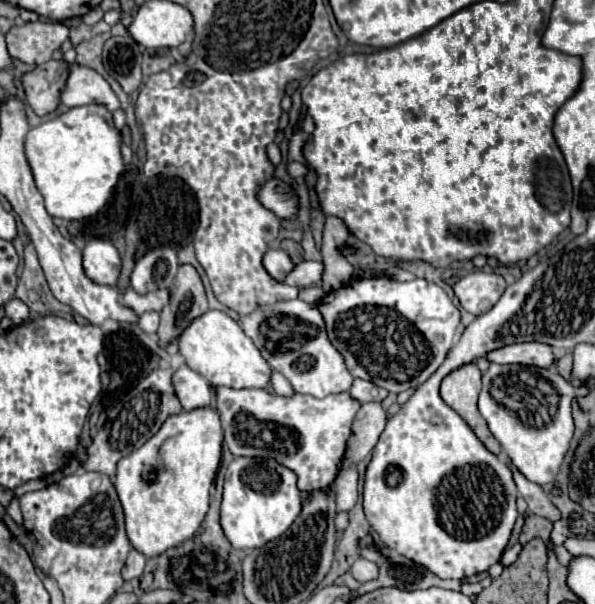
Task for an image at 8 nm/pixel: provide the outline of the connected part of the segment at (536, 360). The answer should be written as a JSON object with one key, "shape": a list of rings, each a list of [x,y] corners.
{"shape":[[[516,343],[510,347],[502,347],[488,355],[488,361],[494,363],[520,363],[534,367],[552,367],[556,365],[556,355],[550,345],[544,343]]]}

